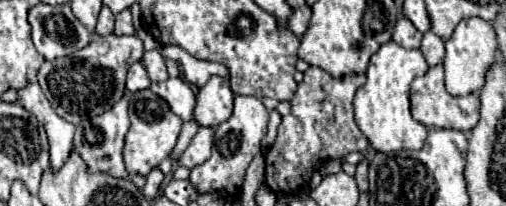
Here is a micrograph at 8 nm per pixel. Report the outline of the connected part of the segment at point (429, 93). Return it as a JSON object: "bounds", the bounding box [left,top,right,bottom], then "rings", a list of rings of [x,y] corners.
{"bounds":[411,67,479,131],"rings":[[[431,67],[423,77],[411,83],[411,115],[415,121],[429,129],[457,129],[457,131],[471,131],[479,119],[479,103],[477,93],[465,97],[453,97],[443,87],[443,67]]]}

